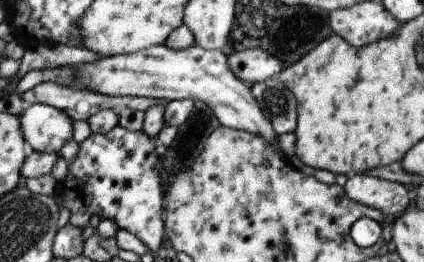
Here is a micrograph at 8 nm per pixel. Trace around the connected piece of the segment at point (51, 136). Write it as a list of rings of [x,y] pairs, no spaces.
[[[26,105],[18,120],[25,146],[32,152],[58,154],[63,144],[72,138],[74,121],[49,105]]]

